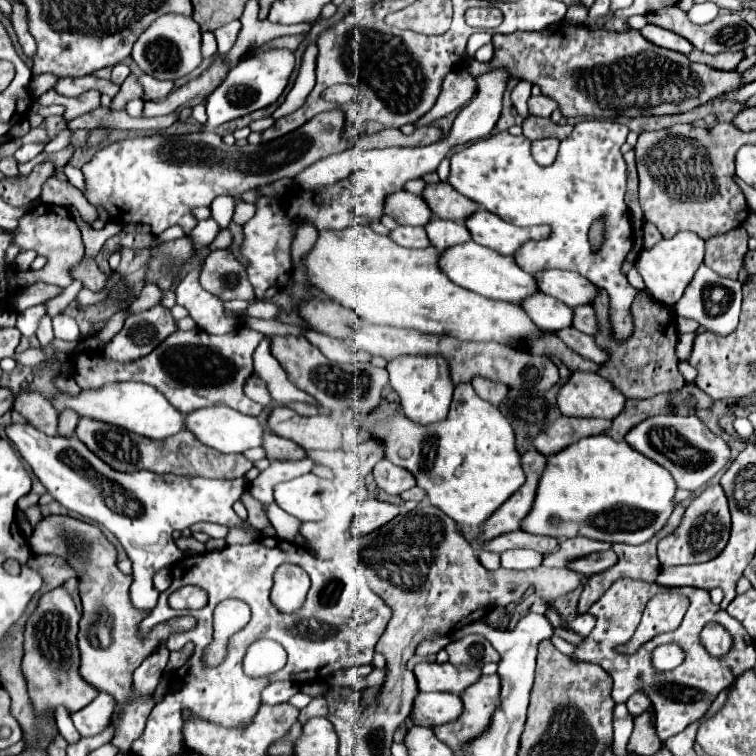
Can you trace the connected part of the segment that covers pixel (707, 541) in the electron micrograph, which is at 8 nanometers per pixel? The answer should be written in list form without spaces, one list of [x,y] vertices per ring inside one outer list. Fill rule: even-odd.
[[[710,485],[688,505],[678,529],[658,543],[658,559],[662,567],[706,563],[714,559],[718,553],[722,553],[722,549],[728,543],[728,537],[730,537],[730,509],[724,489],[720,485]]]

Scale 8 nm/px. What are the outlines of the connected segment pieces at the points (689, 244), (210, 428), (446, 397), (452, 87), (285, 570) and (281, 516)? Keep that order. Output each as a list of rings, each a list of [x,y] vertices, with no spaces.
[[[680,231],[672,239],[662,239],[652,249],[642,249],[636,257],[636,269],[642,275],[646,289],[654,295],[654,299],[666,305],[674,305],[682,297],[686,285],[690,283],[702,261],[704,261],[704,239],[700,239],[696,233]]]
[[[206,407],[196,409],[194,413],[186,413],[184,429],[190,431],[202,445],[208,445],[222,453],[242,453],[250,447],[262,445],[262,421],[258,417],[238,413],[230,407]]]
[[[438,355],[394,357],[392,361],[388,361],[386,371],[390,375],[390,387],[398,393],[404,413],[412,421],[428,425],[428,423],[436,423],[436,421],[446,419],[448,409],[450,409],[450,401],[452,401],[454,383],[450,381],[450,367],[446,365],[444,357],[438,357]]]
[[[458,67],[454,71],[450,71],[444,79],[442,79],[442,91],[434,103],[434,107],[419,119],[415,126],[423,127],[427,126],[434,121],[434,119],[440,119],[452,111],[458,111],[462,109],[476,93],[476,85],[474,85],[474,77]]]
[[[280,565],[274,573],[272,587],[272,603],[282,613],[294,613],[302,607],[306,599],[306,591],[310,587],[310,577],[298,565]]]
[[[276,503],[268,505],[266,511],[268,511],[268,519],[270,519],[272,527],[276,529],[276,535],[278,535],[280,539],[284,539],[284,541],[294,543],[294,539],[296,539],[298,533],[300,533],[300,521],[298,521],[296,517],[288,515],[286,511],[282,511]]]

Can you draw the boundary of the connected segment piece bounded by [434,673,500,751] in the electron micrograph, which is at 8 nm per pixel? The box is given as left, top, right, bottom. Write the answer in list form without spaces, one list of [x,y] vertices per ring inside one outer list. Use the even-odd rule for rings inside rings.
[[[496,673],[480,677],[470,689],[464,689],[460,697],[464,703],[462,717],[434,727],[436,737],[454,751],[488,727],[492,713],[500,703],[500,677]]]

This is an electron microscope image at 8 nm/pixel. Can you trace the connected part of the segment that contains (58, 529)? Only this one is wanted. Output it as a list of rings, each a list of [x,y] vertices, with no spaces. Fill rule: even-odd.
[[[48,515],[36,527],[32,537],[28,539],[28,547],[36,555],[56,555],[68,561],[70,567],[78,573],[78,591],[82,599],[82,619],[78,633],[80,647],[80,675],[98,691],[110,693],[122,705],[122,719],[118,719],[118,729],[114,731],[112,743],[122,751],[130,753],[130,745],[144,731],[146,717],[154,707],[154,697],[138,697],[138,701],[130,701],[132,675],[134,669],[158,649],[160,643],[150,641],[150,635],[140,637],[140,621],[148,615],[148,611],[138,611],[130,603],[130,583],[132,575],[124,575],[116,567],[116,547],[106,539],[100,527],[84,523],[80,519],[72,519],[66,515]],[[88,537],[88,549],[86,549]]]

